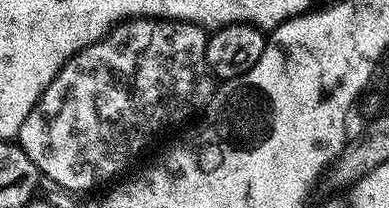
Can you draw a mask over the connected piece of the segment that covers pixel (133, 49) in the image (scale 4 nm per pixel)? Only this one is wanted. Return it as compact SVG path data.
M133 18L122 22L114 27L102 40L90 44L82 52L78 52L70 59L64 67L54 76L54 80L42 92L38 104L26 116L18 135L18 145L24 149L26 156L34 160L34 164L40 169L41 175L48 178L56 186L61 186L64 190L92 190L95 186L100 186L103 182L111 183L115 174L123 175L128 165L147 148L152 142L155 134L163 132L167 126L176 126L179 122L187 120L191 114L196 114L200 109L207 107L212 101L214 89L214 75L206 64L206 48L208 47L208 34L204 27L196 26L192 22L173 22L171 20L157 20L155 18Z

